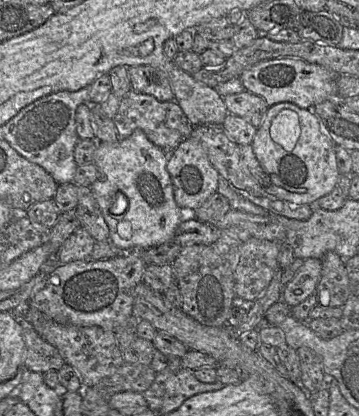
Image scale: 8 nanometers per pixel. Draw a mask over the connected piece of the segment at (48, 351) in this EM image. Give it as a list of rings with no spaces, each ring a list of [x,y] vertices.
[[[23,318],[21,325],[25,343],[26,370],[45,373],[50,370],[58,371],[66,364],[59,351],[42,339],[29,321]]]

